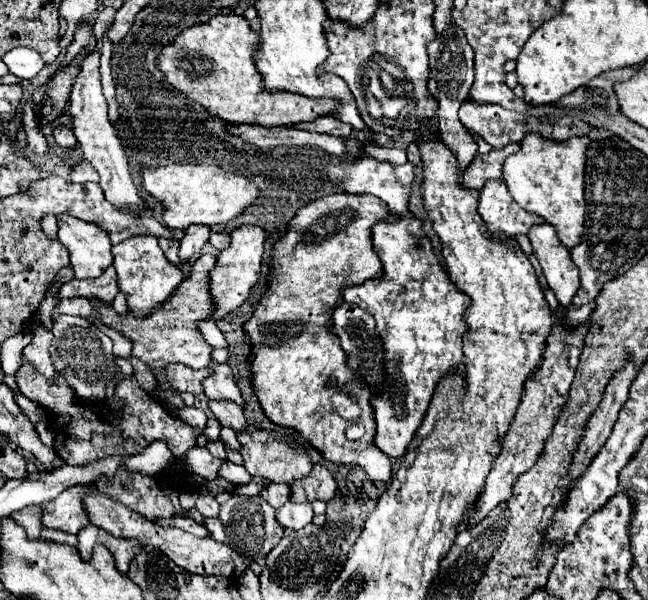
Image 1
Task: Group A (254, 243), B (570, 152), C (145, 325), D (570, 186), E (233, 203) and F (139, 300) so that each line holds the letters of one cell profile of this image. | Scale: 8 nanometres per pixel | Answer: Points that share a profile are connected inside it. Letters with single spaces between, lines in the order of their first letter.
A
B D
C
E
F

